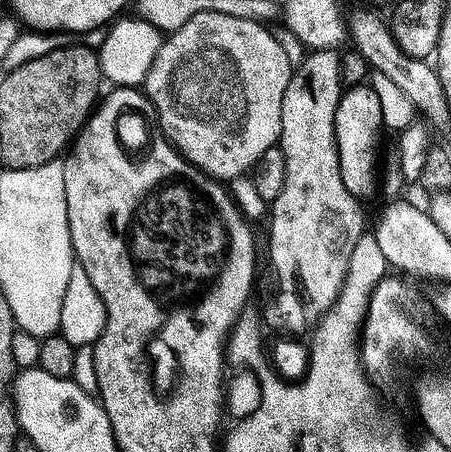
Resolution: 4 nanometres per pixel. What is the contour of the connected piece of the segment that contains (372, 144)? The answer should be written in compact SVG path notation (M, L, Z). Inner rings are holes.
M362 86L356 89L355 94L342 95L335 118L335 134L343 174L343 186L353 197L362 202L368 202L376 194L377 188L379 192L377 143L381 140L381 132L383 133L384 128L383 106L373 93L372 87Z

